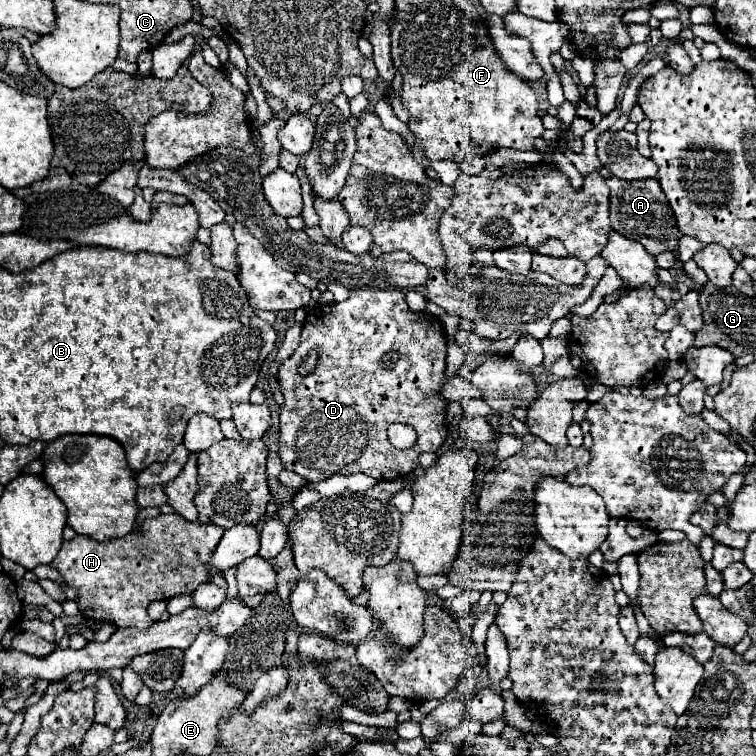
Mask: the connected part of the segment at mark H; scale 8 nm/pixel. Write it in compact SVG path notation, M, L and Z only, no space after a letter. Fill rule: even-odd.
M161 514L147 518L141 526L143 534L129 532L125 538L93 542L87 536L65 540L57 558L51 562L69 586L79 590L79 610L83 616L115 624L117 628L145 630L153 624L147 606L157 600L191 594L199 584L211 582L221 570L209 564L223 528L215 524L187 522L177 514Z

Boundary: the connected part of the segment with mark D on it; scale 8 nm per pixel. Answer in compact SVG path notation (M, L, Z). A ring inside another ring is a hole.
M353 288L345 302L331 302L313 308L303 322L299 348L279 368L281 392L285 396L279 438L279 458L283 466L297 472L307 482L319 482L331 474L351 472L363 472L379 480L399 480L409 476L419 466L419 454L437 452L447 438L447 428L443 426L447 402L437 394L445 378L445 358L447 342L441 322L429 312L409 310L403 290ZM315 346L321 348L319 364L313 374L301 376L297 368ZM391 350L399 352L399 360L391 368L385 368L383 356ZM395 422L409 424L417 432L415 446L397 450L389 442L387 428Z

